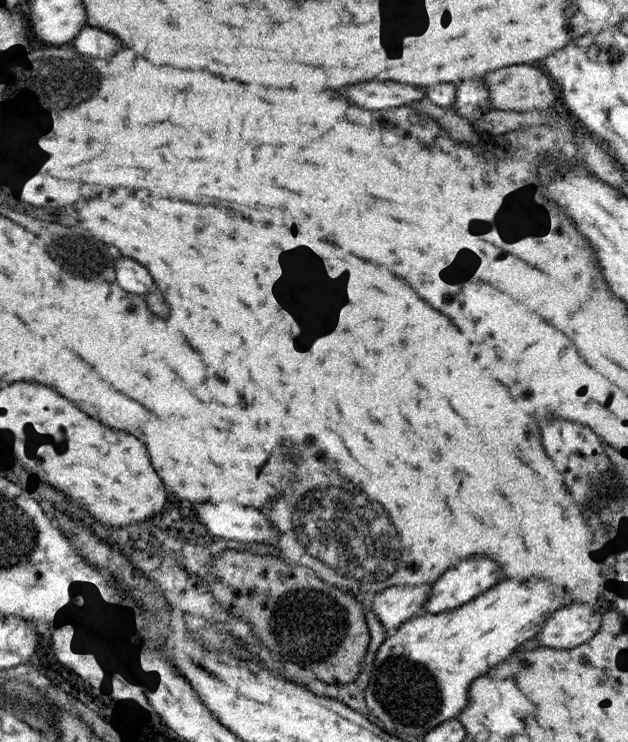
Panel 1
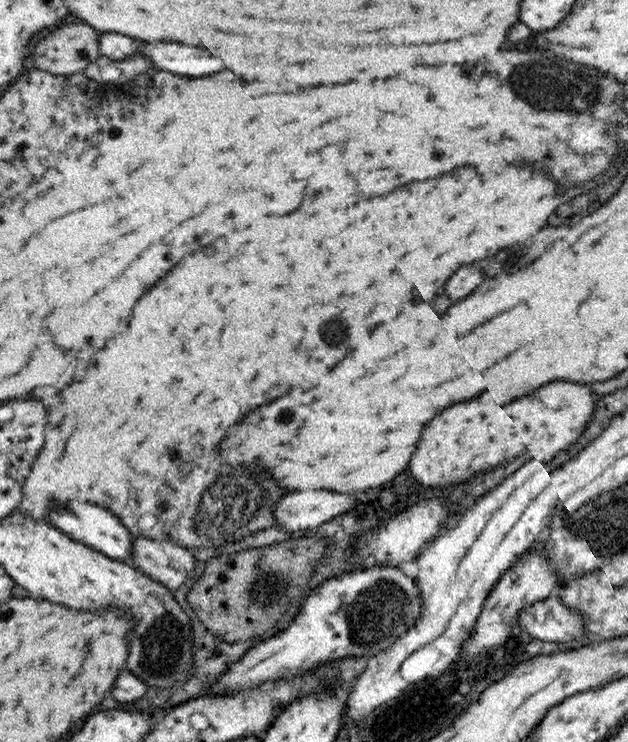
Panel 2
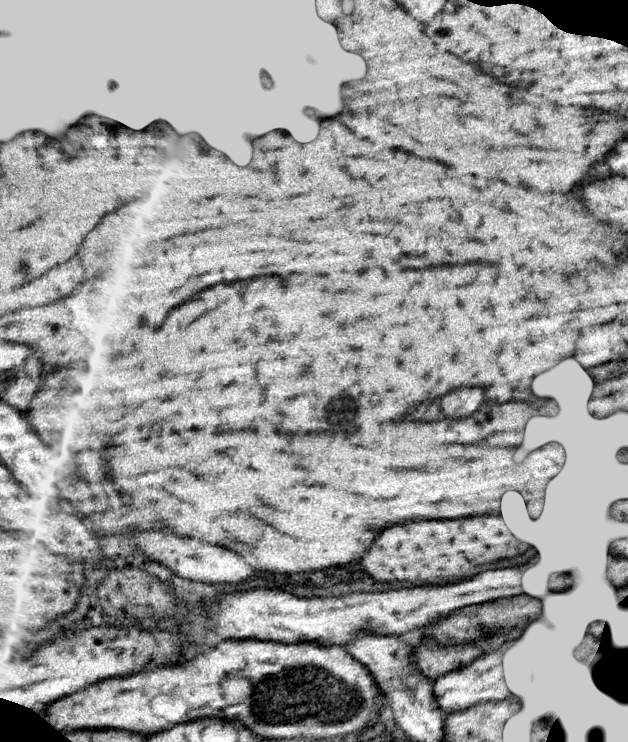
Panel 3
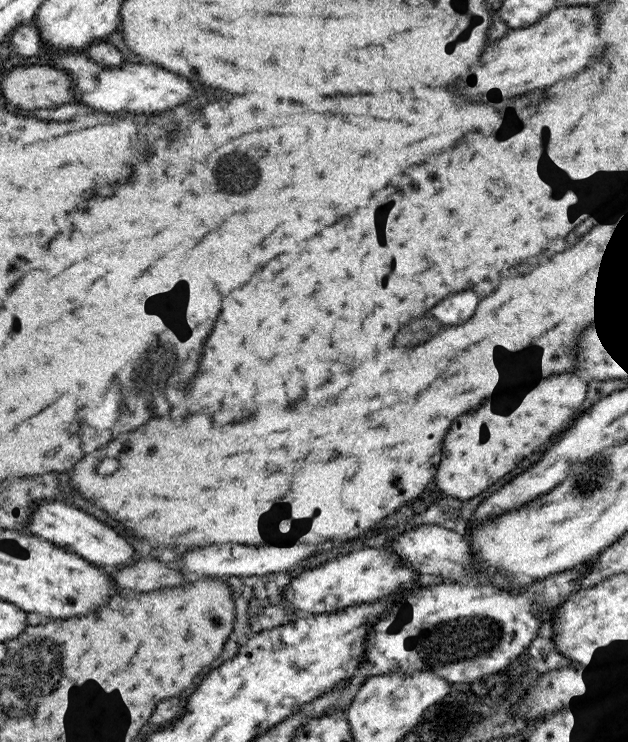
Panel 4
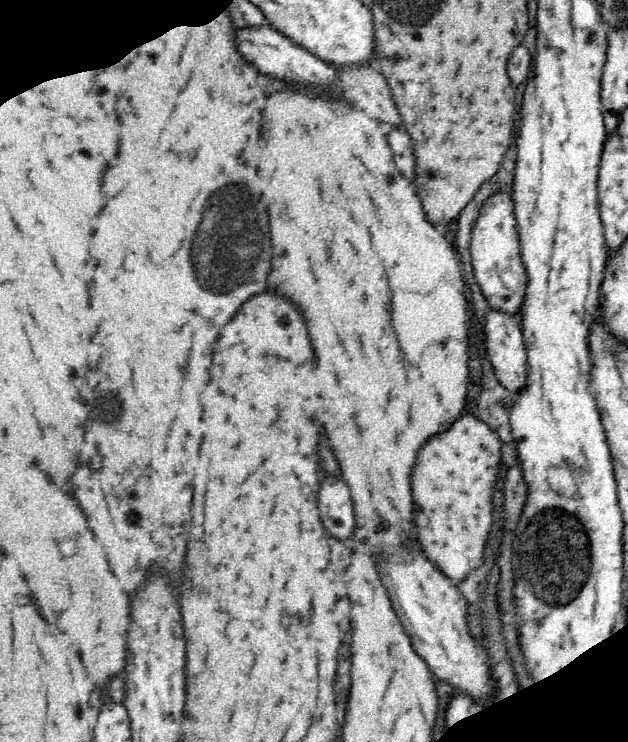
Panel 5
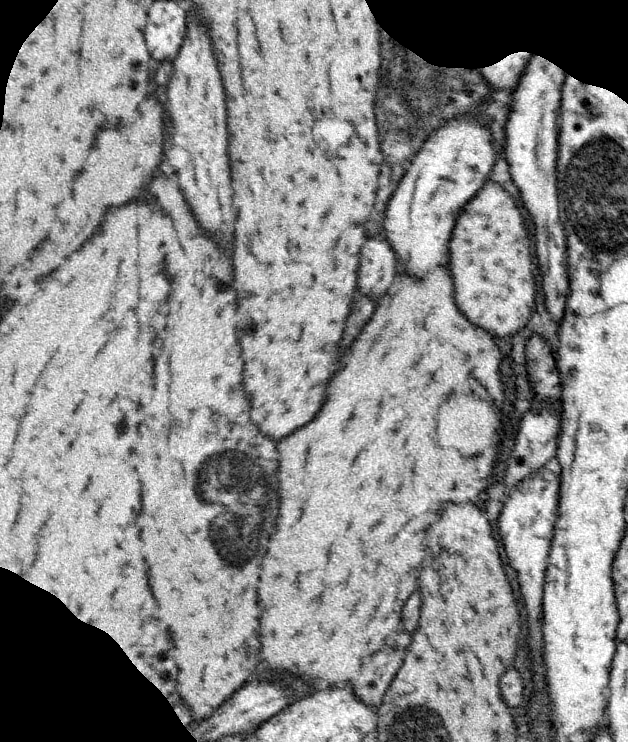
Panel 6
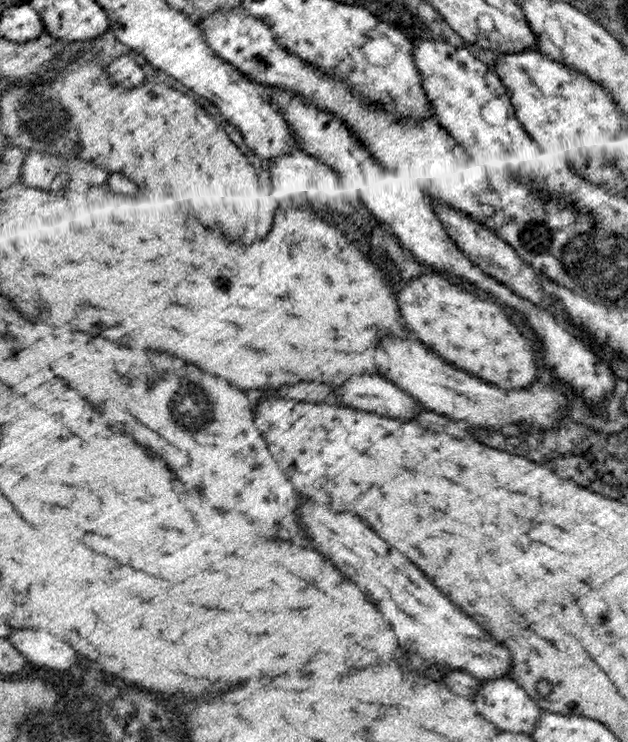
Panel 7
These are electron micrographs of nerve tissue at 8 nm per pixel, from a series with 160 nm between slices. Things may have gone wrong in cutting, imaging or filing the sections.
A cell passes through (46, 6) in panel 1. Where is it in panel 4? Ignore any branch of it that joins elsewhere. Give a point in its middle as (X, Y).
(531, 2)

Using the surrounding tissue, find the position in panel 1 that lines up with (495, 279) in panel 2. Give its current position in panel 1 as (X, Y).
(112, 283)

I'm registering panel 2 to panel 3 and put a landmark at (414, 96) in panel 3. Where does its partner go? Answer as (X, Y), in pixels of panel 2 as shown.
(301, 28)

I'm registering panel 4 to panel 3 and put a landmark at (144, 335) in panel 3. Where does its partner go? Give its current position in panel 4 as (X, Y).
(165, 378)

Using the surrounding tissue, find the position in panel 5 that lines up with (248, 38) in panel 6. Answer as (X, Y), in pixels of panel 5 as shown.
(205, 715)

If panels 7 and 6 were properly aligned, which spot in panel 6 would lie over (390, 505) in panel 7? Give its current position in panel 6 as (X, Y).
(277, 235)

